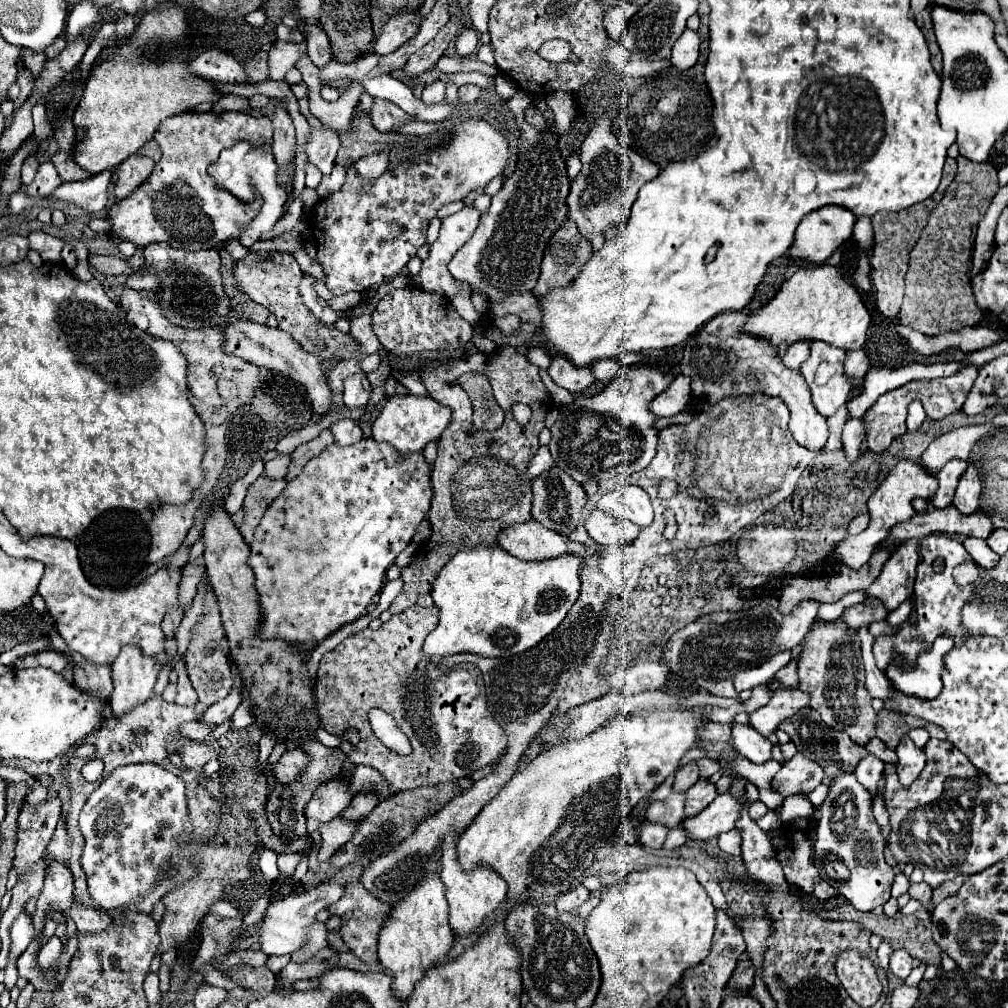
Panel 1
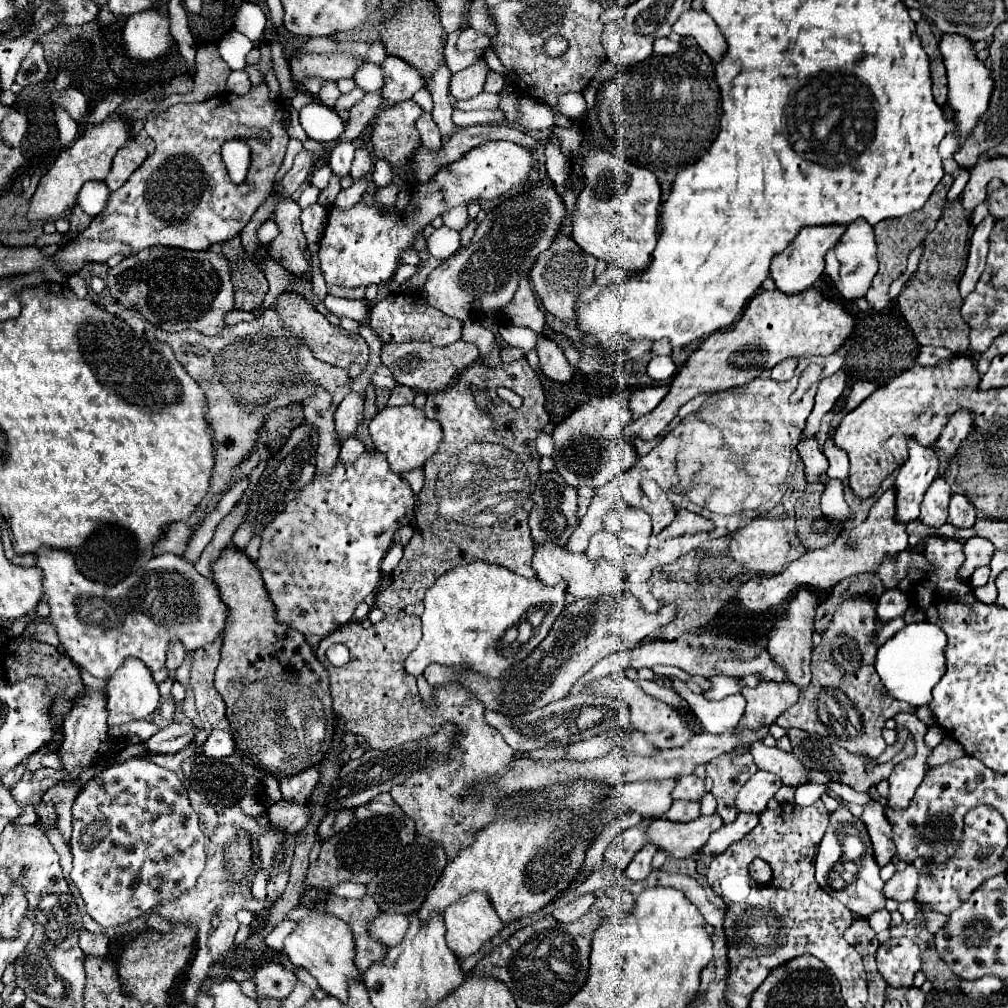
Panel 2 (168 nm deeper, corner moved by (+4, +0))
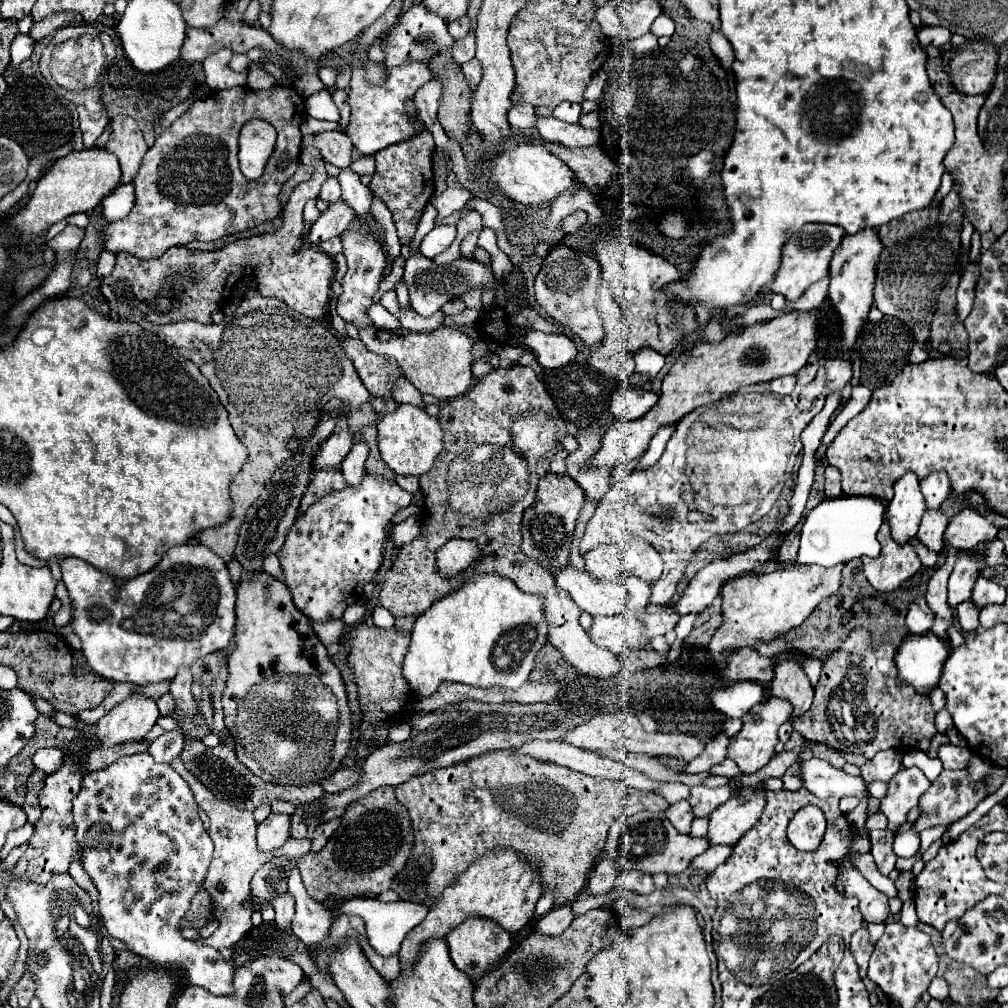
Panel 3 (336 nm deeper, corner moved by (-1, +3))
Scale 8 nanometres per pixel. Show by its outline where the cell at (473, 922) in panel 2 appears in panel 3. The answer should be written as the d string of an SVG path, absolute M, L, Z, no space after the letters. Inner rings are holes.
M470 916L462 924L452 928L446 936L446 942L448 942L450 958L454 960L454 964L462 972L466 972L470 978L486 972L486 968L490 968L496 960L500 960L512 946L510 932L504 932L504 928L500 924L496 924L494 920L486 920L482 916Z

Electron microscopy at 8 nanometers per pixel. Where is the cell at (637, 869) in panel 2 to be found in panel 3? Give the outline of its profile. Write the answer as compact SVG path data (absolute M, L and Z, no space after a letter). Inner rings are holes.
M630 870L620 874L620 884L624 884L626 890L630 892L638 892L638 894L650 894L654 890L654 880L652 874L648 872L638 872L638 870Z

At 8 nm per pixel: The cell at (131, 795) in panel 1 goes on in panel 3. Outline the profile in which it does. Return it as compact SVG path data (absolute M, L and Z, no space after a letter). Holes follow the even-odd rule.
M150 754L124 756L108 768L84 776L82 788L74 798L74 826L84 870L98 890L98 908L106 932L126 942L132 952L164 968L178 970L190 984L202 986L216 996L234 996L232 982L236 968L218 950L182 938L178 928L190 900L206 878L214 854L214 844L186 780L170 764L154 762Z

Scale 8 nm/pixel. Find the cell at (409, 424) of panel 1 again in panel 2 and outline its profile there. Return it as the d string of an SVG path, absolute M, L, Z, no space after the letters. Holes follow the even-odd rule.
M405 405L405 407L385 407L383 411L379 411L371 425L371 439L377 451L381 451L387 461L389 461L389 469L393 473L407 473L411 469L423 467L425 461L437 451L439 441L443 439L443 431L441 425L433 419L429 419L421 409L417 409L415 405Z

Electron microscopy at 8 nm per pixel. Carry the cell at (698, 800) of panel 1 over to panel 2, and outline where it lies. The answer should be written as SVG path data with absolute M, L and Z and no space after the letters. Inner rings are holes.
M675 801L671 809L665 813L665 819L673 823L689 823L699 817L699 803L697 801Z

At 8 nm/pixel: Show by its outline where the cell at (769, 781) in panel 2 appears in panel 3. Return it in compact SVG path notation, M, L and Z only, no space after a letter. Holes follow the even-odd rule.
M760 784L758 790L750 792L748 796L730 798L728 802L720 804L710 814L710 828L708 838L710 844L736 844L738 838L746 830L750 830L762 816L766 806L766 786Z

